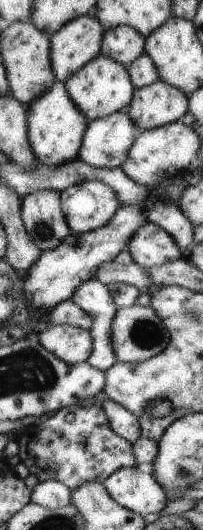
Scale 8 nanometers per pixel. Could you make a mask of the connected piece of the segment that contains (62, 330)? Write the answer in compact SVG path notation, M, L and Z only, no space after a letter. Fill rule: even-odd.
M50 324L37 332L39 344L67 364L85 362L92 349L89 330L68 324Z

